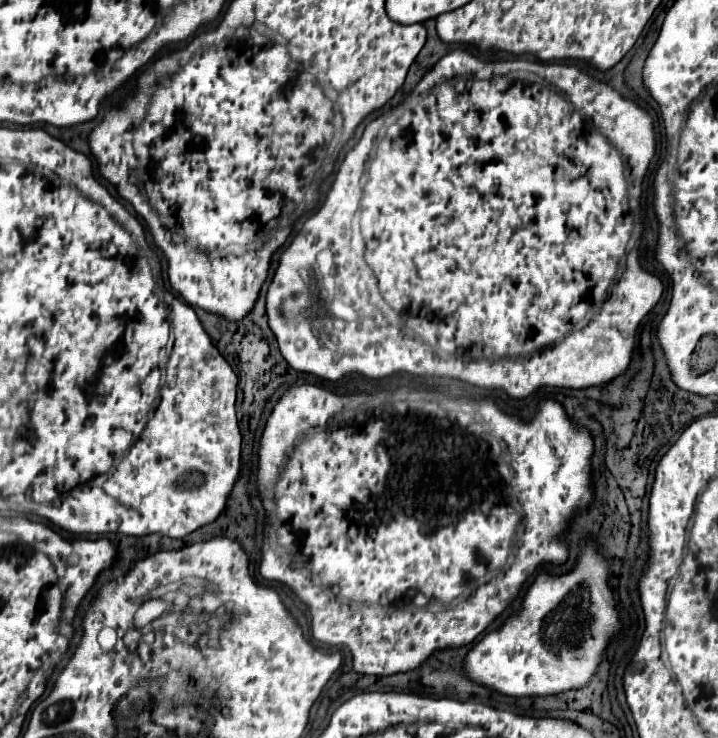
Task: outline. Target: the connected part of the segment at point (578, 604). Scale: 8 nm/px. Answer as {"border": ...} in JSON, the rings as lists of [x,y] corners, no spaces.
{"border":[[[588,543],[574,571],[560,577],[548,573],[536,577],[522,601],[522,609],[466,655],[466,673],[480,685],[516,697],[580,689],[594,675],[604,647],[618,629],[620,619],[608,587],[606,557]]]}

